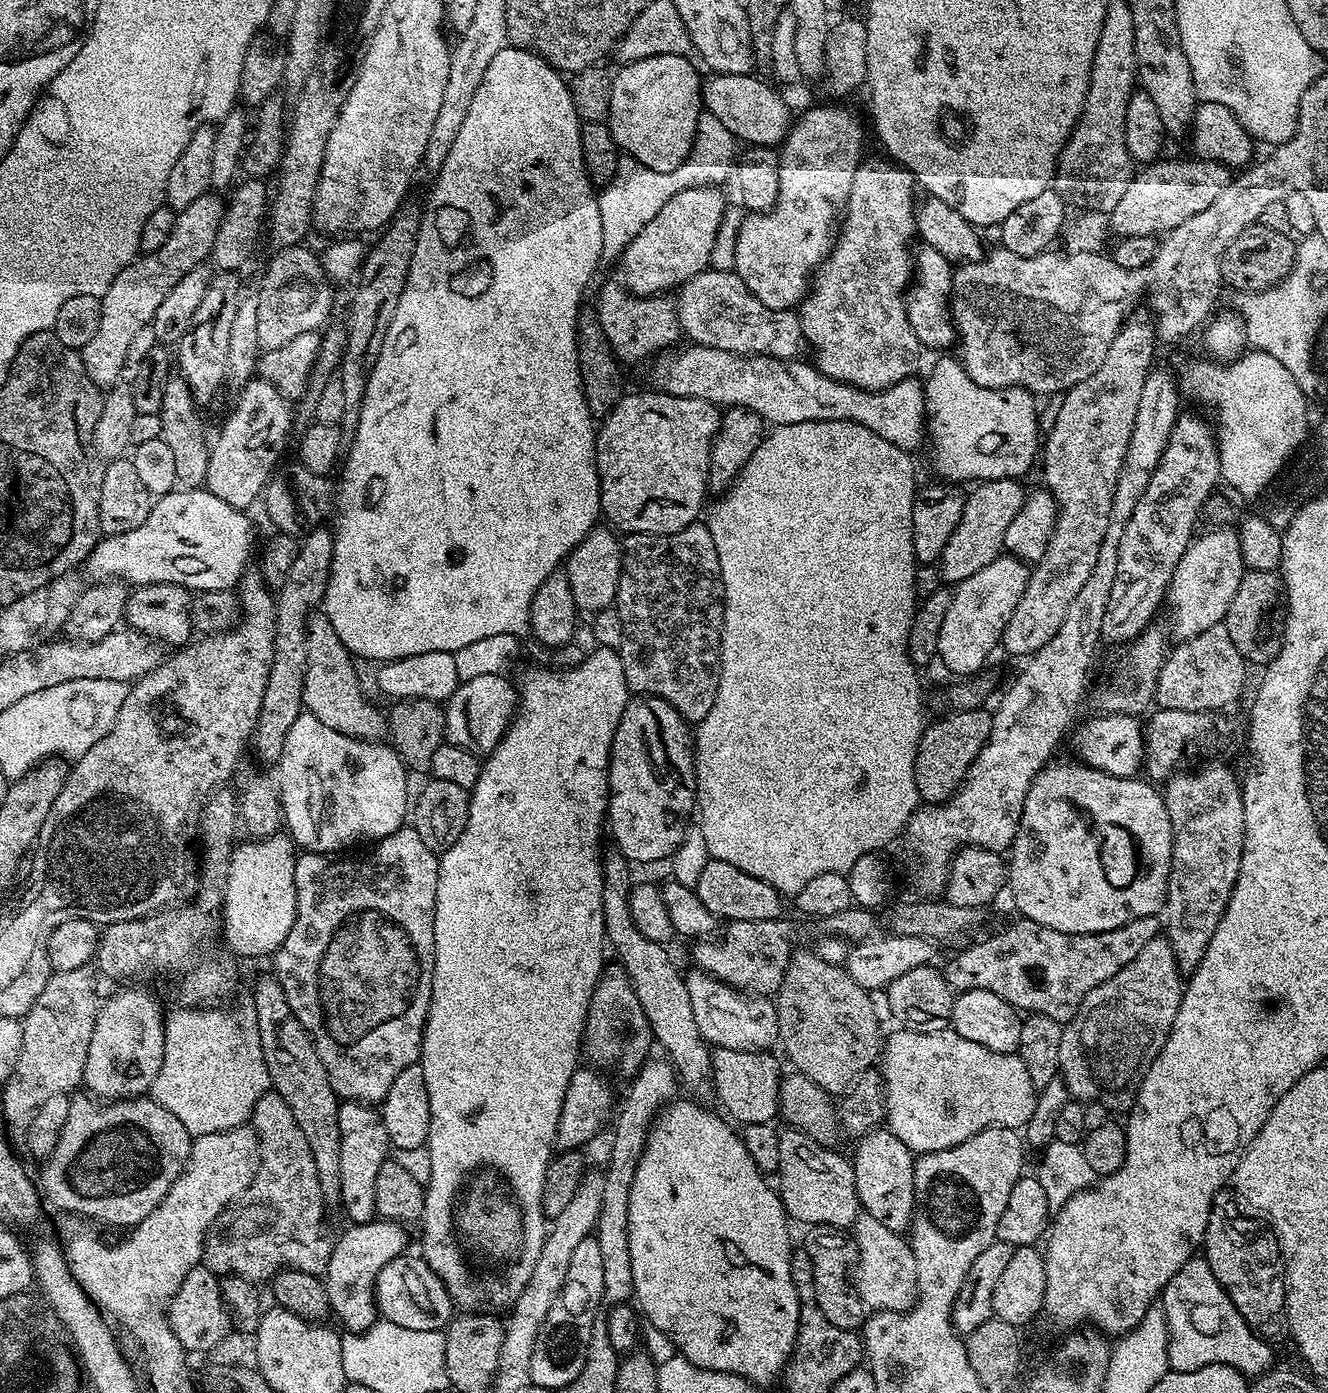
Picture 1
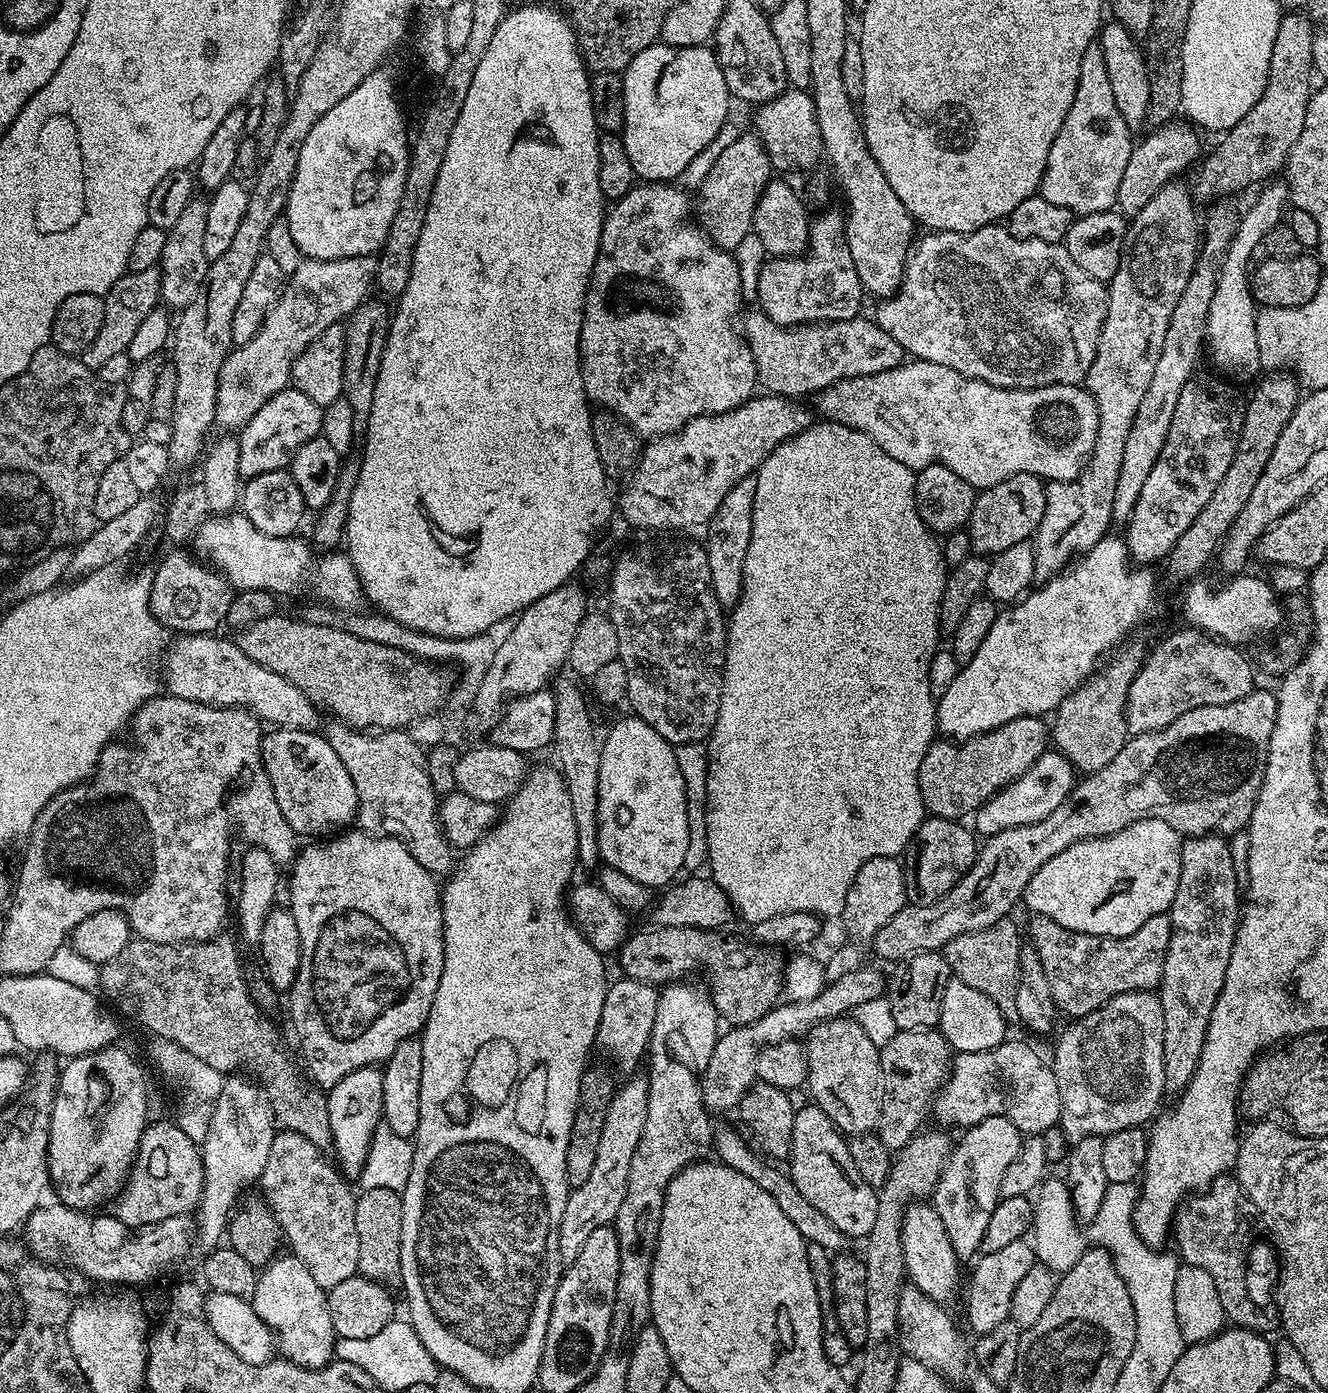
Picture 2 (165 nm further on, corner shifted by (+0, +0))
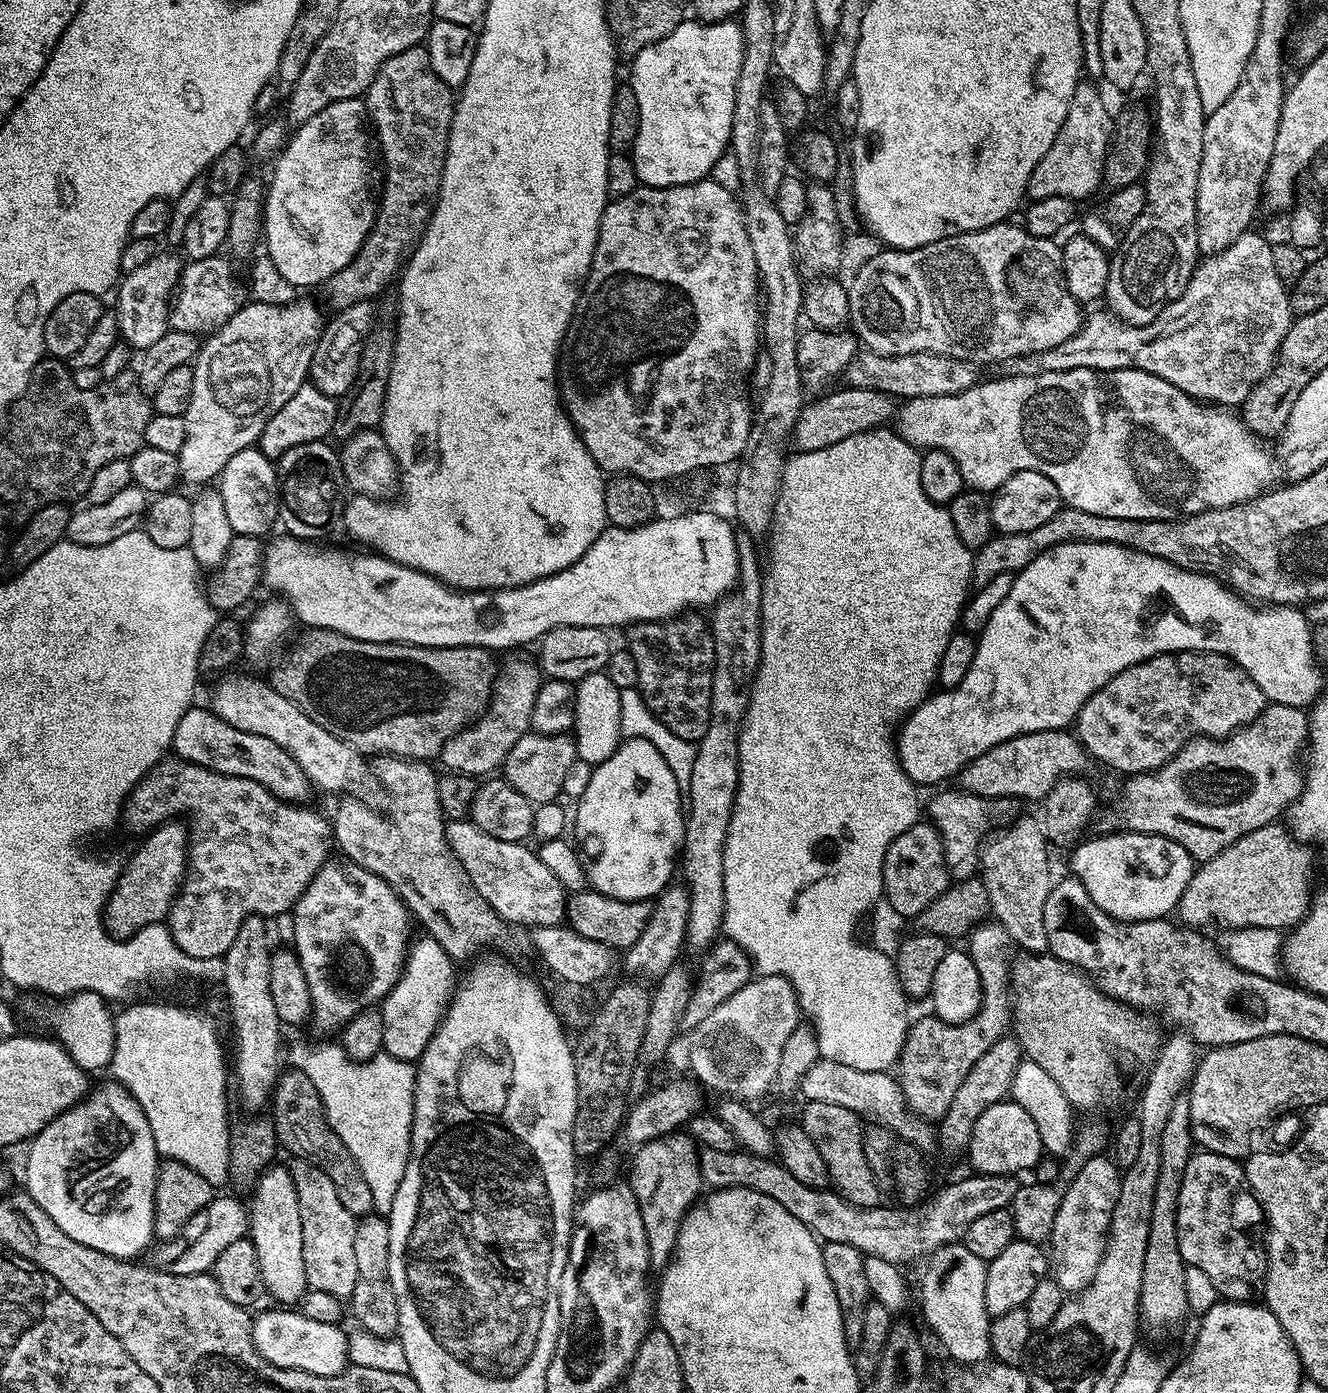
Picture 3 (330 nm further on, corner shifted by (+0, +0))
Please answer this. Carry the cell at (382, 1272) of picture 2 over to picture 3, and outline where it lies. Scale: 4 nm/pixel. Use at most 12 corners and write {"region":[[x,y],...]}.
{"region":[[357,1219],[350,1312],[375,1336],[397,1335],[390,1226]]}

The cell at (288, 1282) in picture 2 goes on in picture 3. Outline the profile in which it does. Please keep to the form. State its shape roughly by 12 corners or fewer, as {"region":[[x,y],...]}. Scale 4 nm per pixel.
{"region":[[285,1165],[257,1176],[248,1236],[264,1287],[291,1305],[310,1288],[302,1210]]}

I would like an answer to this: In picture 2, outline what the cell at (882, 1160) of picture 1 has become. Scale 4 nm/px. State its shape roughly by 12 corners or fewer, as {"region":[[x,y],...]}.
{"region":[[928,1202],[904,1210],[900,1241],[913,1287],[947,1305],[962,1261]]}

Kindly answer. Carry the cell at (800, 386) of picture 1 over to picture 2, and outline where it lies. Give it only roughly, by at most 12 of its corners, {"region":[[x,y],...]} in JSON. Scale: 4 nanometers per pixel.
{"region":[[941,364],[818,394],[913,470],[983,490],[1074,480],[1083,387],[990,388]]}

